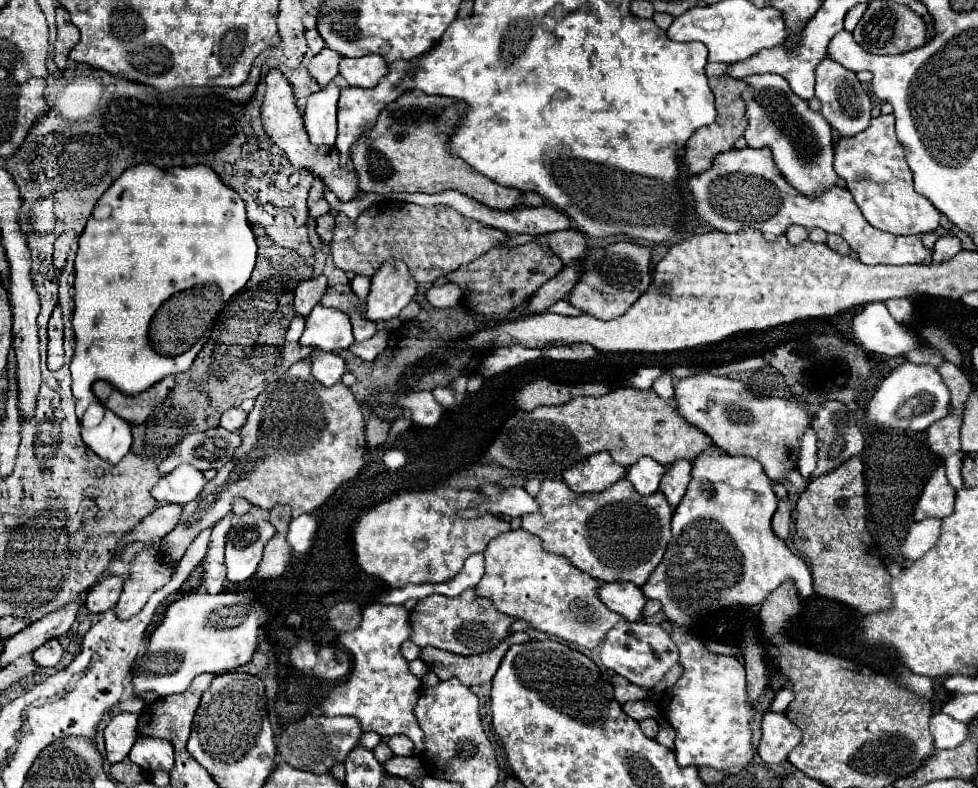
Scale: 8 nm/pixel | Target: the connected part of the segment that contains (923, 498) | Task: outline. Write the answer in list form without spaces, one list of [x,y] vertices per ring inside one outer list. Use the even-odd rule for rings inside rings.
[[[939,466],[933,470],[931,478],[927,480],[919,496],[913,520],[945,518],[953,512],[953,504],[955,504],[955,488],[949,484],[945,476],[945,466]]]

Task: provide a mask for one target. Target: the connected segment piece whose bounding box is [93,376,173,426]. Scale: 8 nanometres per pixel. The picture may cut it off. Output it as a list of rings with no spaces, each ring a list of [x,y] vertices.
[[[173,376],[163,378],[161,382],[157,382],[157,386],[151,386],[149,390],[145,390],[137,396],[125,396],[119,390],[115,390],[111,384],[103,382],[103,380],[93,384],[93,394],[97,396],[97,400],[107,410],[115,412],[125,422],[129,422],[131,426],[143,424],[149,418],[149,414],[153,412],[153,408],[159,402],[167,400],[171,390],[173,390]]]

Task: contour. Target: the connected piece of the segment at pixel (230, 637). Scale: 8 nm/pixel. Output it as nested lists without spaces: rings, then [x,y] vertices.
[[[193,592],[189,596],[183,596],[181,600],[173,602],[167,608],[167,614],[161,622],[161,626],[153,632],[151,640],[149,640],[149,648],[147,652],[135,660],[133,664],[133,690],[135,696],[143,702],[147,702],[143,698],[145,692],[155,692],[159,698],[171,696],[171,694],[181,694],[183,690],[189,688],[189,684],[193,682],[195,676],[203,674],[203,672],[211,672],[211,674],[225,674],[235,670],[237,666],[243,666],[251,660],[257,642],[259,642],[259,626],[261,626],[261,616],[267,616],[265,608],[255,602],[255,598],[247,596],[245,592],[237,592],[237,594],[209,594],[209,592]]]

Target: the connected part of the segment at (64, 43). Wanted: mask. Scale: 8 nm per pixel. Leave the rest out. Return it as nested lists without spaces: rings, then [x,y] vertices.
[[[57,8],[57,42],[55,42],[55,64],[59,70],[67,68],[67,56],[79,42],[79,30],[69,22],[69,12]]]

